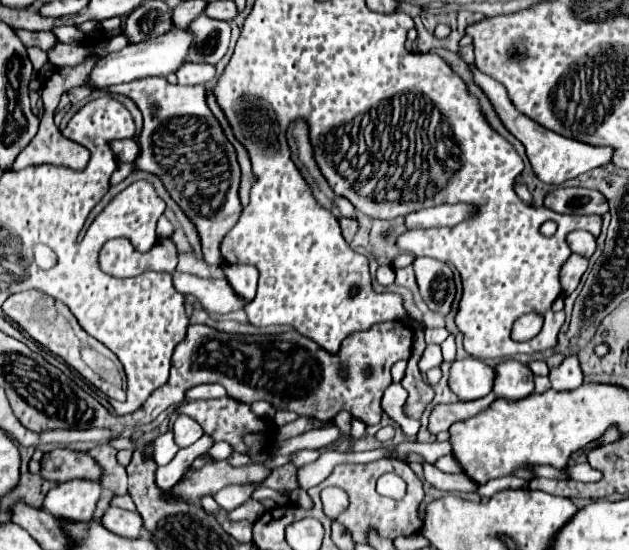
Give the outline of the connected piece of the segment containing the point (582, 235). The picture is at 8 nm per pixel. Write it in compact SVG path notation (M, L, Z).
M575 230L570 232L566 241L572 252L583 255L589 259L596 250L596 239L594 236L584 230Z

